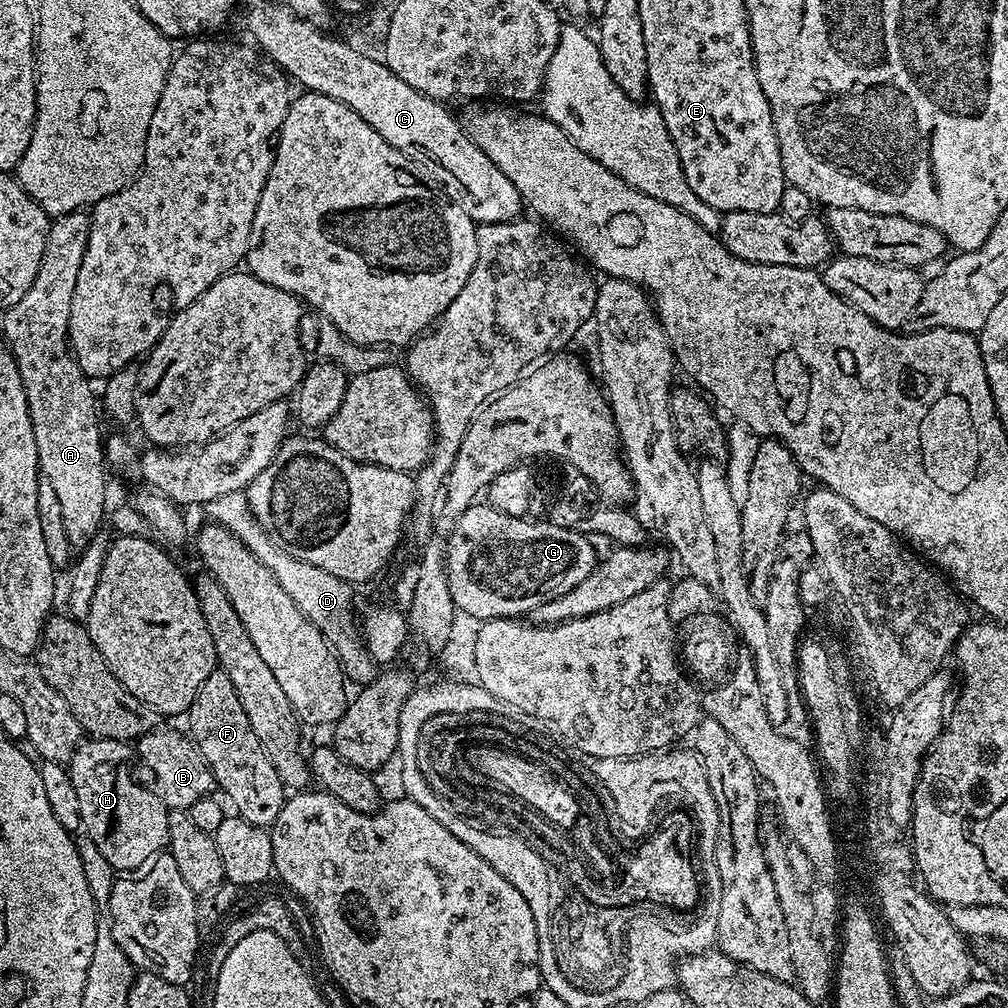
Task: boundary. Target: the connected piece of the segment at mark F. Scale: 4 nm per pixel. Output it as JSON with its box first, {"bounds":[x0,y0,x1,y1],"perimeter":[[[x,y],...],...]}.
{"bounds":[186,670,286,828],"perimeter":[[[222,670],[209,674],[189,706],[186,719],[187,731],[208,763],[215,787],[228,795],[227,803],[236,807],[235,815],[259,828],[275,824],[286,799],[286,789],[282,778],[278,778],[278,770],[274,770],[274,762],[262,750],[262,742],[258,742],[246,710],[238,702],[238,690],[234,690],[234,682],[230,682],[227,674]]]}

